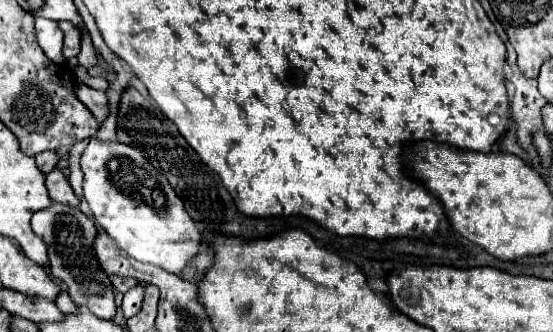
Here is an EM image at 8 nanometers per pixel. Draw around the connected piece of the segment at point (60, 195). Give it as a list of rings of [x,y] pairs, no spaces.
[[[54,169],[46,175],[46,189],[48,189],[52,201],[58,201],[58,203],[64,203],[70,207],[78,205],[78,199],[76,199],[76,195],[74,195],[74,191],[62,171]]]

